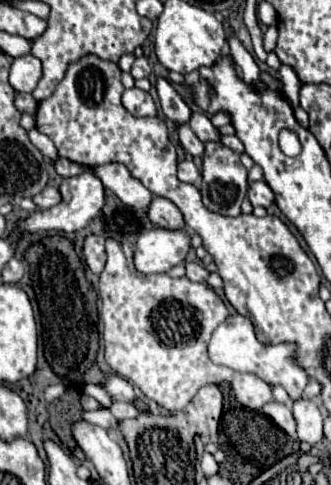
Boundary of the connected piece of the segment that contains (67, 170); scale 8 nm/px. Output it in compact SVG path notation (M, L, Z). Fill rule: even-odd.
M58 159L58 161L54 163L54 169L56 169L58 175L62 175L62 177L70 177L70 175L78 175L80 171L86 171L82 165L76 165L76 163L68 161L68 159Z

